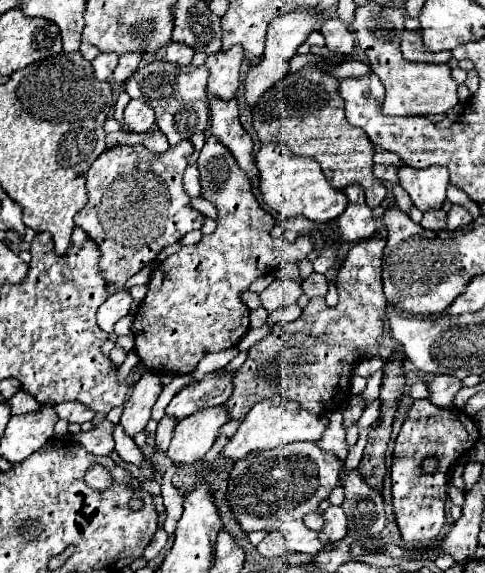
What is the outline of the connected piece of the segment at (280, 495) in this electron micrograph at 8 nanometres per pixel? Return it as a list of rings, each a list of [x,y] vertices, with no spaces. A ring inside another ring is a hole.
[[[293,442],[275,450],[253,452],[247,460],[235,462],[227,478],[227,502],[243,532],[277,530],[283,534],[291,552],[317,554],[323,546],[319,532],[309,530],[303,518],[319,512],[319,504],[339,482],[339,458],[319,450],[313,442]]]

